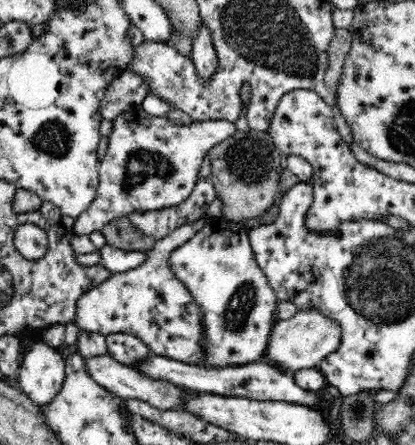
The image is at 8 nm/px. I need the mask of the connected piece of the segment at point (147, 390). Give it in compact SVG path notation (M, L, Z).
M110 355L84 357L85 367L88 374L107 391L115 394L117 397L125 399L141 399L147 401L149 405L162 410L173 409L184 413L182 401L188 396L189 390L185 387L177 387L171 381L162 379L153 379L147 377L144 373L135 370L131 365L123 365L115 361Z

